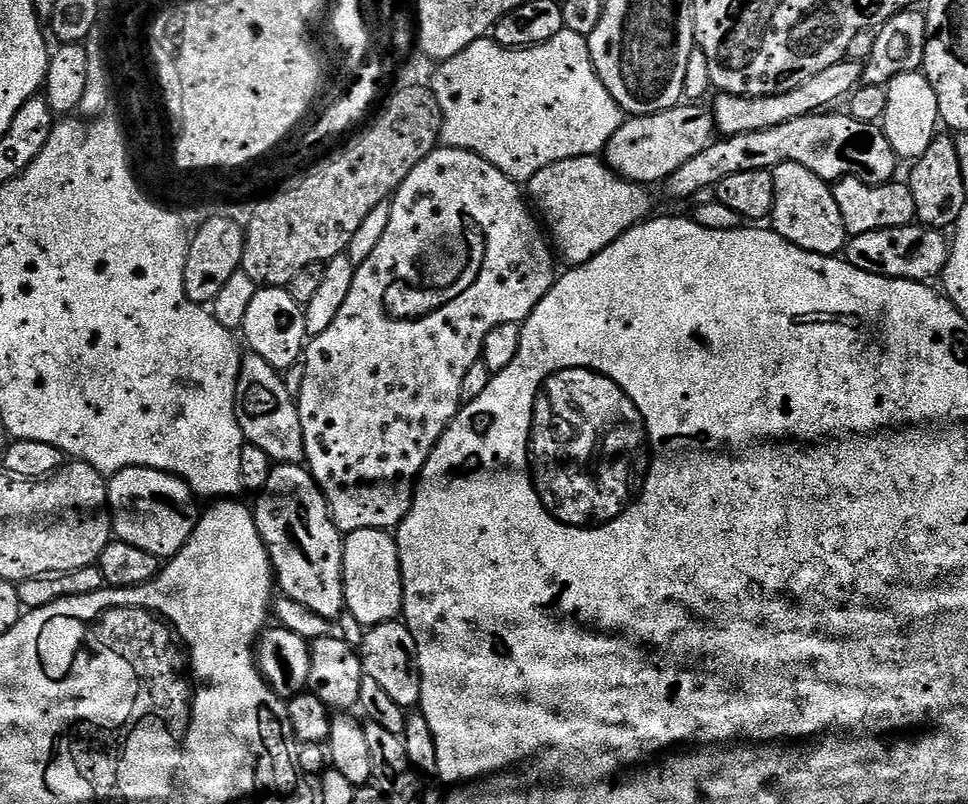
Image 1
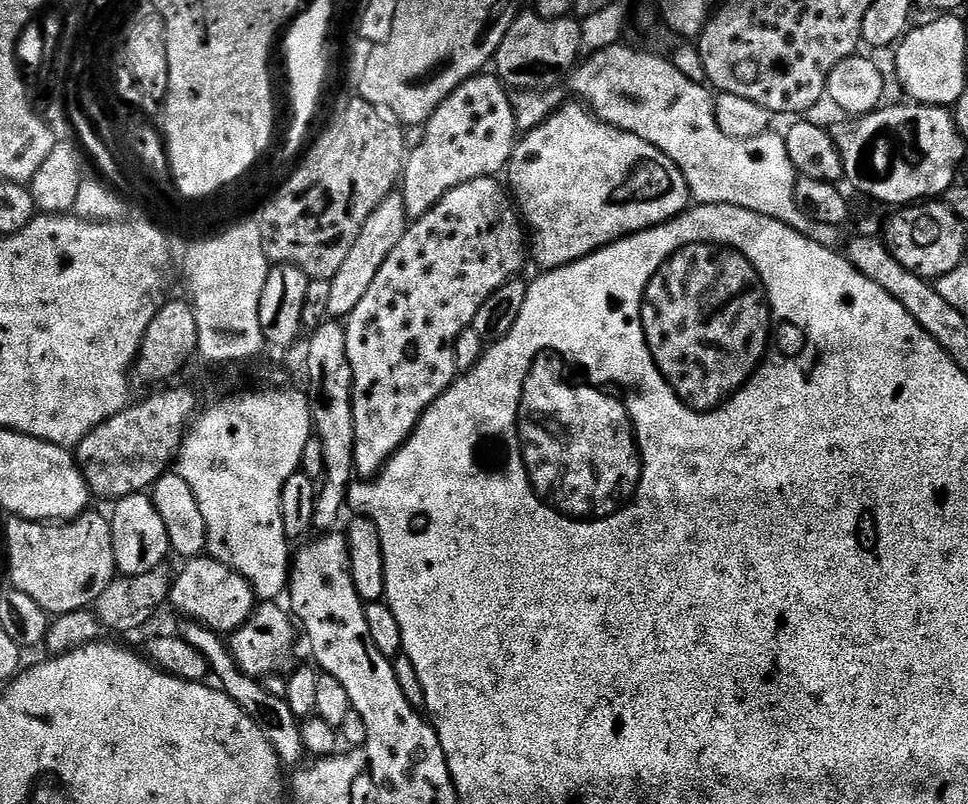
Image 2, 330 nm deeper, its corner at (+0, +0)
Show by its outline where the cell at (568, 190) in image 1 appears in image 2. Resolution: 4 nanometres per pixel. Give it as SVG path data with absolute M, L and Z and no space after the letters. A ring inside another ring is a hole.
M583 103L564 104L555 109L548 119L543 120L537 128L529 128L516 141L516 148L512 151L512 156L508 159L506 169L507 187L514 197L514 203L526 225L527 235L530 237L530 256L541 264L541 269L551 270L554 268L565 268L567 264L573 264L575 260L581 260L583 256L588 256L591 252L598 251L599 248L607 248L609 244L615 244L618 240L623 240L625 236L634 236L638 232L643 232L646 228L655 228L657 224L664 224L667 220L672 220L675 216L681 216L690 207L690 197L686 178L682 170L662 150L650 146L642 138L630 134L626 130L618 130L606 122L602 122L594 115L592 109Z

